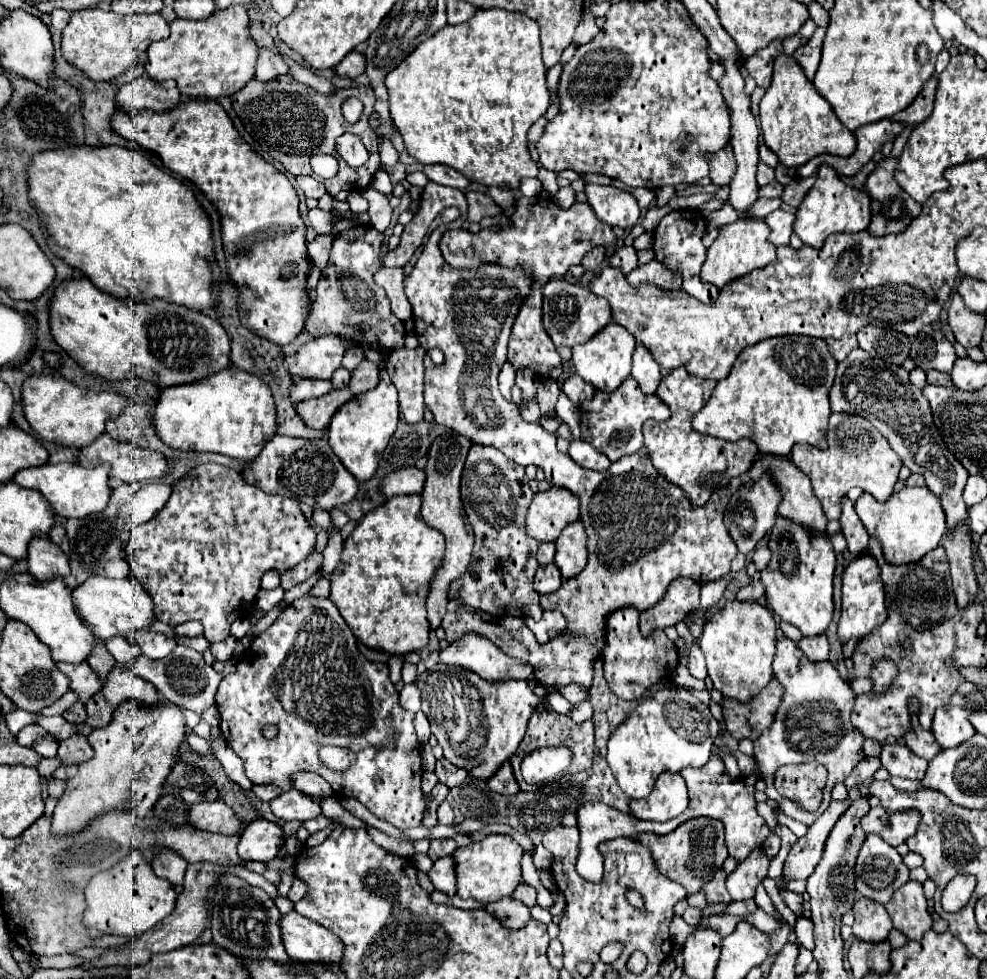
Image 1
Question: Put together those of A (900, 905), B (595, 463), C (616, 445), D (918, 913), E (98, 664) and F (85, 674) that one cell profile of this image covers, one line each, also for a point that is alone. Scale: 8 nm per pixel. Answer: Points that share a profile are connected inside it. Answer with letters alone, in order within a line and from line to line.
A D
B
C
E
F

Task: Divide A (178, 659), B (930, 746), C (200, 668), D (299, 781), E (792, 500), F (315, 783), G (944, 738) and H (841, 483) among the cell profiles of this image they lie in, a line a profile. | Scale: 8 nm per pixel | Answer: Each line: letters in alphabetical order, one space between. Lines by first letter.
A C
B
D F
E
G
H

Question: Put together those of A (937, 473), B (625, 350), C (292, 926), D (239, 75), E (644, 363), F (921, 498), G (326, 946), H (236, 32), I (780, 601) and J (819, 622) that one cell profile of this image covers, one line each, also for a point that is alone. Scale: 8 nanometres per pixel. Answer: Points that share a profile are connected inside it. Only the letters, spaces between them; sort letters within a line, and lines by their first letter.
A
B
C G
D H
E
F
I J

